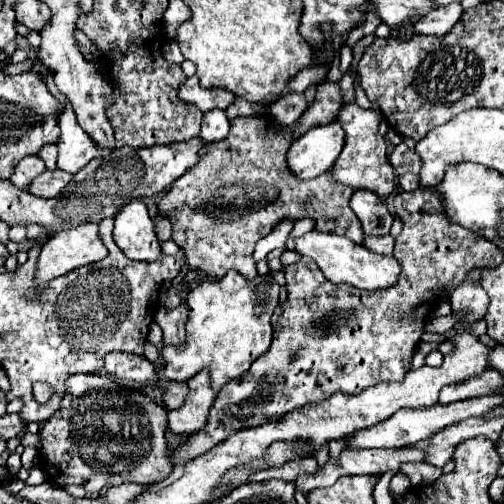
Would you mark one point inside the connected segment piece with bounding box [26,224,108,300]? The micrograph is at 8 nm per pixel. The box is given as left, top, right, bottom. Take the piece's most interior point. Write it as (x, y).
(68, 250)

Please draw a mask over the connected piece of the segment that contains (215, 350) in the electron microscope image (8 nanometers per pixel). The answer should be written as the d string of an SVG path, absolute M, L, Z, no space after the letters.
M230 270L222 280L206 280L196 286L186 298L190 306L186 342L180 346L162 346L160 354L166 362L164 378L170 382L188 382L200 370L208 370L210 386L216 392L226 382L240 378L270 348L270 318L278 306L278 290L280 286L272 276L246 280L236 270Z

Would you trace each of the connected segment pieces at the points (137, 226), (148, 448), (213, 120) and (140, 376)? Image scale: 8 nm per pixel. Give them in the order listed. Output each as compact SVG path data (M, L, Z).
M142 200L128 202L118 210L114 216L114 242L130 260L153 262L162 254L154 222Z
M72 374L66 380L66 394L62 396L60 408L48 418L48 422L38 432L38 464L44 468L48 482L52 482L54 486L66 488L74 484L82 486L90 494L100 492L100 488L118 486L122 482L160 482L172 472L164 438L166 424L166 408L162 408L154 398L142 394L140 390L122 386L114 378L102 374Z
M210 110L202 118L200 138L206 140L206 142L220 142L222 138L226 138L228 128L230 128L230 122L226 118L226 112L222 112L222 110Z
M110 352L104 358L104 368L110 376L120 380L130 380L136 384L148 384L156 378L154 364L138 354Z

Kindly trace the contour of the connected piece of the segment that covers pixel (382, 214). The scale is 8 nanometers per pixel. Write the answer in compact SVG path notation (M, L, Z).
M358 190L350 200L350 208L358 216L366 236L384 236L390 232L392 216L386 208L386 202L382 202L372 192Z

